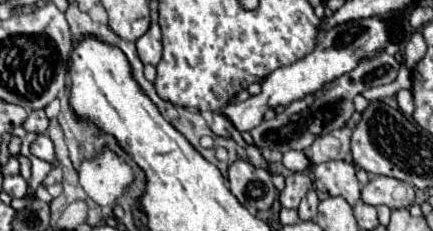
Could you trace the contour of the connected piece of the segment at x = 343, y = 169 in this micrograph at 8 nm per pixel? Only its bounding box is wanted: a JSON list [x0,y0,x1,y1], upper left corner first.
[313,161,361,205]

